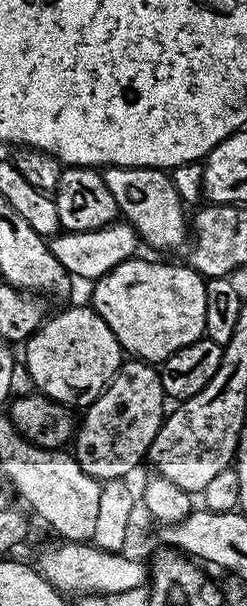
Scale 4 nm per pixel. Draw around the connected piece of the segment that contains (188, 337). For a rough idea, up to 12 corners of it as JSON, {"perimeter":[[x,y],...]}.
{"perimeter":[[133,259],[91,286],[121,350],[149,363],[205,336],[206,281]]}

